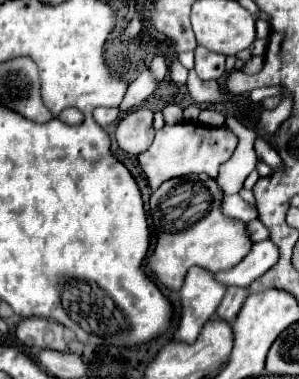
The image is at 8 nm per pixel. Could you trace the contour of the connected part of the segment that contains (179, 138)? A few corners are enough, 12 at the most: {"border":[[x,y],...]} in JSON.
{"border":[[223,127],[159,129],[137,161],[155,191],[171,177],[207,173],[231,157]]}

